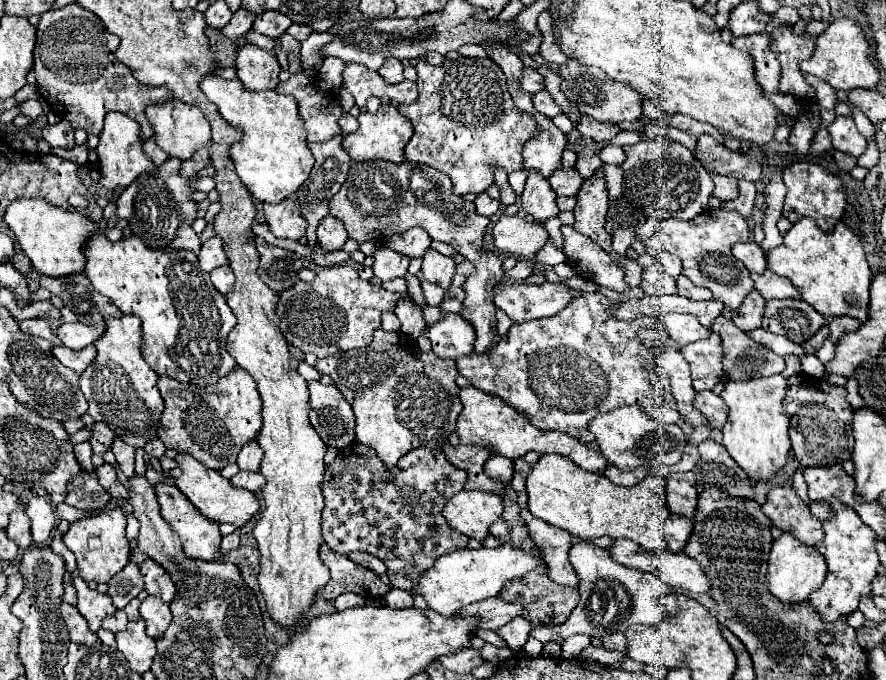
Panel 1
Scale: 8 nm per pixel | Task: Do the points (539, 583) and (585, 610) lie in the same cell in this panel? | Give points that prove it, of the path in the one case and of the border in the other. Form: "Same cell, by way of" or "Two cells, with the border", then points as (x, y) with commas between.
Two cells, with the border (546, 627), (560, 626), (568, 619), (572, 609), (579, 603), (578, 588)

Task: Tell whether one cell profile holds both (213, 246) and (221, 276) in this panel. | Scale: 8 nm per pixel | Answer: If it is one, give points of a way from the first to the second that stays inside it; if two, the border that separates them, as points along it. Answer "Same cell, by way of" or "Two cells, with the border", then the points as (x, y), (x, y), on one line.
Two cells, with the border (210, 272), (212, 272), (216, 267), (229, 264)

